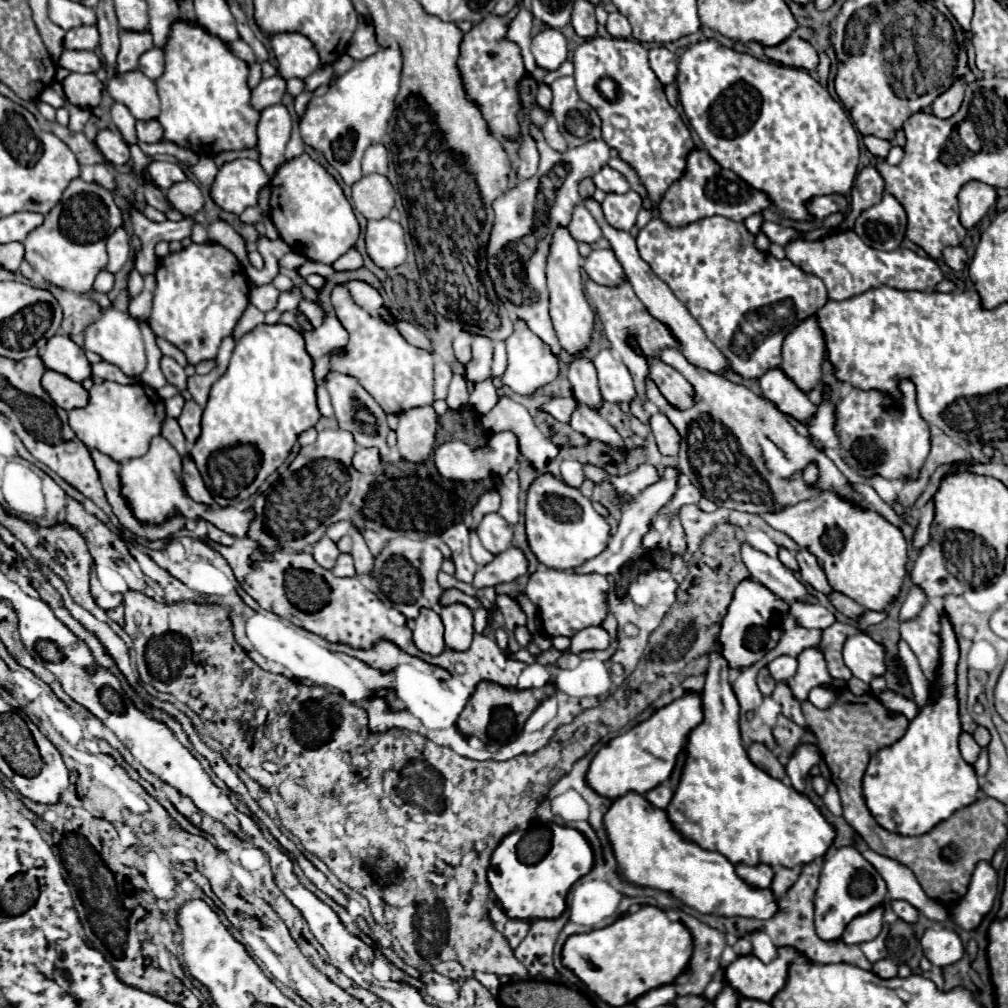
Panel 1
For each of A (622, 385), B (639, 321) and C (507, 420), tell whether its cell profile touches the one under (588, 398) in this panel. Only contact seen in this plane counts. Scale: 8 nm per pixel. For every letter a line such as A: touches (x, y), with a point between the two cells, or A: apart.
A: touches (598, 381)
B: apart
C: apart

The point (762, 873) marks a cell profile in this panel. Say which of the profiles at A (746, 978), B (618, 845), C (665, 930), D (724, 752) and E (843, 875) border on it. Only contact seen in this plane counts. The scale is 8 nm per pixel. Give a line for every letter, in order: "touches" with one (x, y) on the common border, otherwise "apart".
A: apart
B: touches (746, 880)
C: apart
D: touches (754, 865)
E: apart

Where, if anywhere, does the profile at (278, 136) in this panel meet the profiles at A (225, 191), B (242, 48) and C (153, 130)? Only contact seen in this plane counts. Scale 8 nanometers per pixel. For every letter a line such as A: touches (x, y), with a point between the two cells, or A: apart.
A: touches (262, 168)
B: apart
C: apart

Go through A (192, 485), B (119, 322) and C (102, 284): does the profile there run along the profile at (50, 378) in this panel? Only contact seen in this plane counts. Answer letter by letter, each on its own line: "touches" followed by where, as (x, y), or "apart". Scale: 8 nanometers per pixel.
A: apart
B: apart
C: apart

